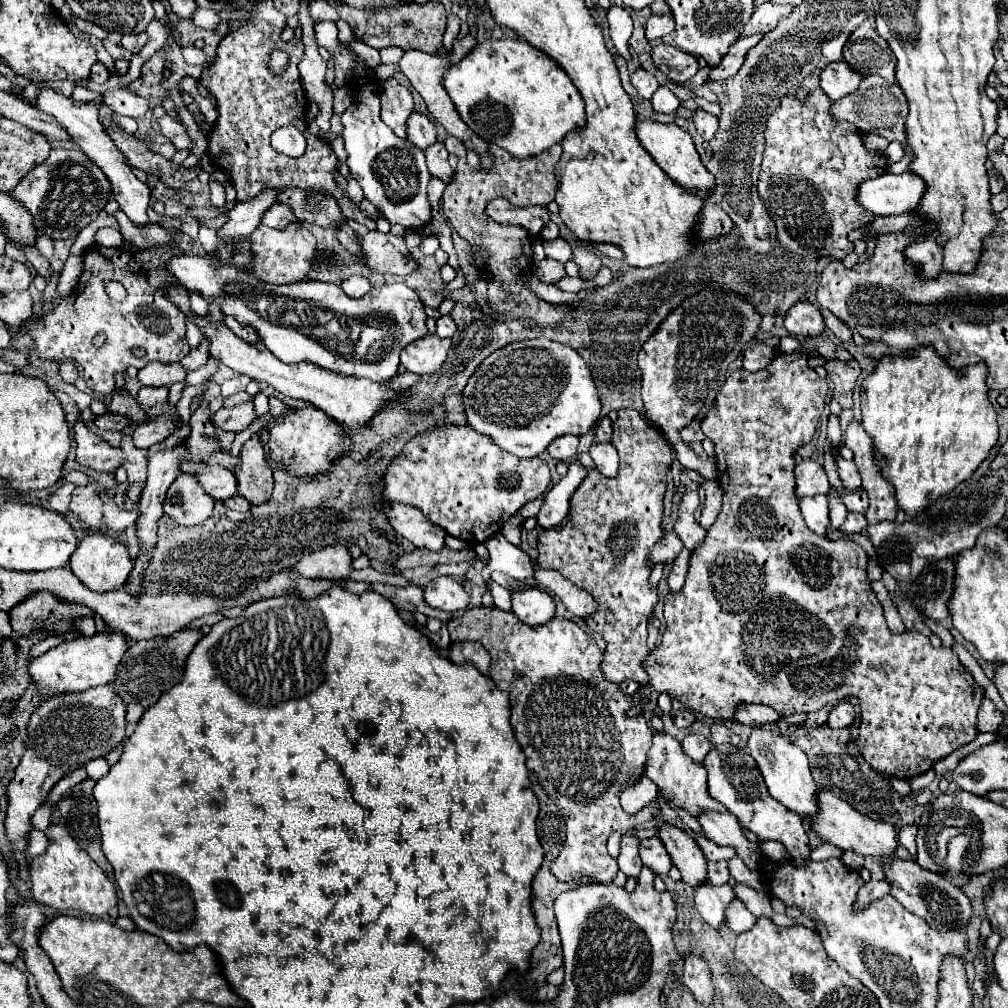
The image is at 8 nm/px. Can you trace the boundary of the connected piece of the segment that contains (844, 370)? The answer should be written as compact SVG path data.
M828 361L826 371L834 383L834 399L842 405L842 409L852 409L852 393L856 379L860 377L860 365L856 361Z

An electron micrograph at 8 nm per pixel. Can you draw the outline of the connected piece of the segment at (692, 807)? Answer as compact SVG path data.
M664 731L654 733L652 735L652 747L648 751L648 761L644 767L644 773L650 781L654 781L660 789L660 793L670 799L672 803L676 803L680 809L688 811L690 815L700 815L704 811L720 811L726 813L726 807L722 807L722 803L716 803L714 799L710 799L708 789L706 789L706 769L702 763L694 763L684 751L680 741L676 741L674 737L666 735Z

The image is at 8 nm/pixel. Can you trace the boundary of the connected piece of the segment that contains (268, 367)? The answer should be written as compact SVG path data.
M180 285L166 287L164 295L168 295L168 299L176 307L180 307L180 311L188 319L192 319L198 325L200 333L210 341L210 345L208 345L210 357L218 359L220 363L224 363L226 367L230 367L236 373L242 373L242 375L248 375L250 379L264 381L264 383L272 385L278 393L282 393L286 397L310 401L312 405L326 411L330 417L334 417L336 421L340 421L342 425L346 425L350 429L364 429L364 427L368 427L372 417L376 413L380 413L384 407L388 407L388 405L392 405L396 401L408 401L402 393L394 391L388 383L376 383L376 381L370 381L370 379L344 377L344 375L326 371L322 367L314 367L314 363L282 363L278 357L274 357L274 355L270 355L270 351L266 351L266 345L262 341L246 343L244 339L234 335L226 325L216 327L208 317L196 315L192 311L192 307L190 307L188 291L184 287L180 287Z

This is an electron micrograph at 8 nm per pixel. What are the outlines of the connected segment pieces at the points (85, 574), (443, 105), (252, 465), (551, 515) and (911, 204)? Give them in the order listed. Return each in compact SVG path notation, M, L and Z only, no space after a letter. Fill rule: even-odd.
M94 533L94 535L86 535L80 541L74 555L70 557L70 569L90 591L96 591L96 593L118 591L118 589L122 589L122 585L126 583L126 579L132 571L132 559L128 555L128 549L122 543L118 543L116 539L112 539L108 535Z
M450 15L450 17L448 17L448 29L446 29L446 33L444 33L444 47L448 49L448 55L446 55L446 57L426 55L426 53L422 53L422 51L410 49L410 51L404 53L404 57L402 57L402 61L400 61L398 65L400 65L402 73L408 77L408 81L412 83L412 87L414 87L414 89L422 95L422 99L426 101L426 107L428 107L430 115L432 115L450 135L458 137L458 139L464 143L466 149L478 153L478 155L480 155L480 167L482 167L484 171L490 171L490 169L494 169L494 161L492 161L492 155L490 155L490 151L488 151L488 145L486 145L474 131L470 131L470 127L460 119L460 115L458 115L458 111L456 111L454 103L450 101L450 97L448 97L448 93L446 93L446 89L444 89L444 85L442 85L442 75L444 75L444 71L446 71L448 57L450 57L450 49L452 49L454 39L458 37L458 31L460 31L460 19L458 19L456 15Z
M258 435L248 439L240 451L240 467L234 469L238 479L238 495L252 505L262 505L272 493L272 469L266 463L262 441Z
M574 461L570 463L568 467L568 475L562 477L548 493L546 493L546 501L540 509L540 513L536 515L538 519L538 525L542 529L550 529L550 527L556 527L560 525L566 515L568 515L568 509L570 509L570 497L572 493L578 489L578 485L586 479L588 471L586 467L580 463L580 461Z
M912 171L894 175L884 173L876 179L868 179L858 189L858 203L874 215L896 215L918 207L926 183Z

